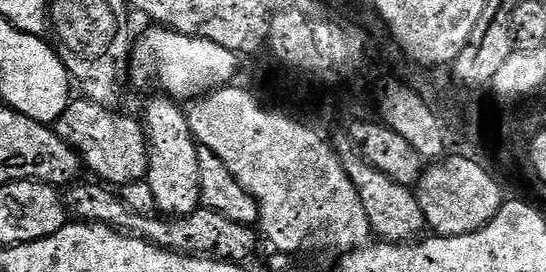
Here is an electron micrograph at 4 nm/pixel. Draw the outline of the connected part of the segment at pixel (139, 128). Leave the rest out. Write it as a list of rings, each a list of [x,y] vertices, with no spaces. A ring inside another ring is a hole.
[[[81,96],[70,101],[69,107],[59,116],[55,129],[60,138],[80,155],[84,167],[94,174],[94,179],[120,188],[127,184],[143,182],[149,176],[149,144],[145,127],[129,114],[116,114],[116,109],[100,106]]]

